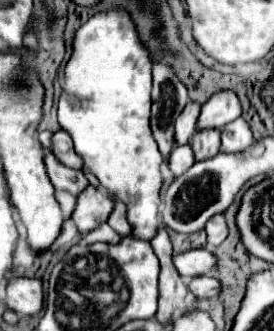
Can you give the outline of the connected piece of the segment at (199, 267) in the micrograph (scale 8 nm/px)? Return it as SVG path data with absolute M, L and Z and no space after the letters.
M198 248L174 256L174 266L184 278L214 276L214 266L218 266L218 258L214 258L208 248Z

